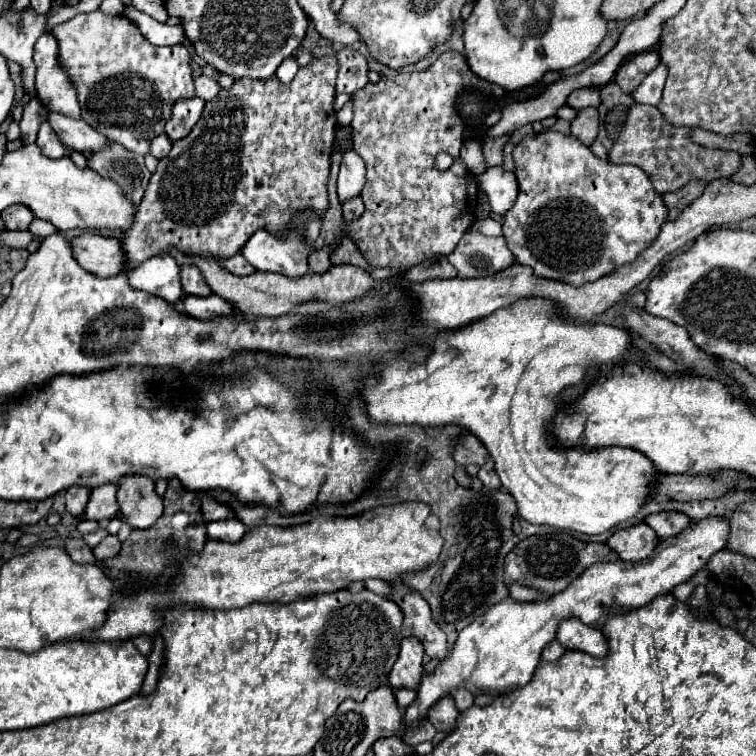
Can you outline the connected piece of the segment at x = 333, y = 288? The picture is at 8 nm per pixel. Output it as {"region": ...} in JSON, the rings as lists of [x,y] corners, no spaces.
{"region":[[[169,247],[167,255],[177,259],[179,265],[199,267],[199,271],[203,273],[211,291],[215,295],[223,297],[225,301],[229,301],[235,307],[235,313],[239,313],[247,319],[259,317],[259,315],[283,315],[283,313],[291,311],[293,305],[297,305],[305,299],[313,299],[313,297],[315,299],[327,299],[333,305],[341,305],[341,303],[347,303],[347,301],[363,295],[371,287],[381,287],[379,281],[373,281],[363,269],[359,269],[355,265],[333,265],[327,273],[321,273],[321,275],[319,273],[307,273],[299,279],[287,279],[285,275],[279,275],[279,273],[261,273],[261,271],[255,271],[247,277],[237,277],[237,275],[223,271],[223,265],[221,265],[223,259],[219,259],[217,255],[215,257],[213,255],[209,255],[209,257],[191,255],[191,253],[185,253],[177,247]]]}

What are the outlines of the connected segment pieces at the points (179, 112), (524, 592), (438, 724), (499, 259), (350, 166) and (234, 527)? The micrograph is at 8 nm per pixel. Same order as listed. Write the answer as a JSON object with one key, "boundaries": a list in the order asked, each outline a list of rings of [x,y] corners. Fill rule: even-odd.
{"boundaries":[[[[199,97],[177,101],[173,107],[173,113],[171,113],[171,119],[165,125],[165,133],[169,135],[169,139],[171,141],[183,139],[183,135],[187,135],[191,131],[191,127],[199,121],[203,107],[205,107],[205,101]]],[[[513,583],[509,588],[509,596],[516,601],[536,601],[540,597],[539,591]]],[[[443,697],[431,711],[429,711],[429,721],[437,731],[451,733],[451,729],[457,725],[459,711],[455,707],[455,701],[451,697]]],[[[477,217],[475,223],[465,231],[455,251],[447,257],[449,263],[457,269],[457,277],[461,279],[495,275],[515,261],[513,253],[507,249],[505,237],[483,235],[479,231],[479,223],[481,219]]],[[[347,151],[343,155],[343,163],[337,177],[337,195],[339,201],[345,203],[347,199],[353,199],[361,193],[365,185],[365,163],[359,159],[355,151]]],[[[227,517],[221,521],[207,523],[207,535],[211,539],[219,539],[219,541],[235,543],[245,535],[245,531],[247,531],[247,527],[237,517]]]]}

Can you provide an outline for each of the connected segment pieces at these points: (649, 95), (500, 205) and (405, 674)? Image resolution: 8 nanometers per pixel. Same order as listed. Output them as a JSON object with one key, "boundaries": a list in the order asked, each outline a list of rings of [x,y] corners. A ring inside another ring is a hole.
{"boundaries":[[[[659,65],[647,79],[641,81],[641,85],[637,85],[637,89],[631,93],[635,103],[647,103],[647,105],[657,105],[661,101],[661,91],[665,85],[665,77],[667,77],[667,67]]],[[[487,167],[485,173],[477,175],[477,185],[485,191],[491,211],[497,215],[507,213],[517,197],[517,179],[503,167]]],[[[409,637],[403,639],[401,643],[401,651],[399,651],[399,659],[393,665],[393,671],[389,675],[391,687],[407,687],[407,689],[415,689],[421,675],[423,675],[423,645],[419,639]]]]}

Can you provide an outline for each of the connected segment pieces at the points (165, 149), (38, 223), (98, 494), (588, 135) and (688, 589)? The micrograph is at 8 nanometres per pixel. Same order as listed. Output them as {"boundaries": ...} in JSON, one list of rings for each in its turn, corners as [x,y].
{"boundaries":[[[[165,133],[159,135],[159,137],[155,137],[155,139],[151,141],[151,151],[149,151],[149,153],[151,153],[153,157],[163,159],[163,157],[169,155],[169,151],[171,151],[171,141],[167,139]]],[[[35,217],[35,219],[31,221],[29,231],[31,231],[33,235],[41,235],[41,237],[45,237],[45,235],[51,235],[51,233],[53,233],[53,225],[47,223],[47,221],[43,221],[43,219],[37,219],[37,217]]],[[[99,485],[91,489],[91,499],[85,509],[85,519],[91,519],[91,521],[113,519],[117,511],[119,511],[117,485]]],[[[587,107],[577,111],[577,117],[571,121],[571,135],[581,139],[585,145],[591,145],[591,141],[597,137],[597,127],[599,127],[597,109]]],[[[695,577],[691,579],[691,581],[687,581],[687,583],[681,583],[681,585],[677,585],[675,589],[673,589],[673,595],[675,597],[679,597],[681,601],[689,601],[691,599],[691,595],[693,595],[693,589],[695,589]]]]}

